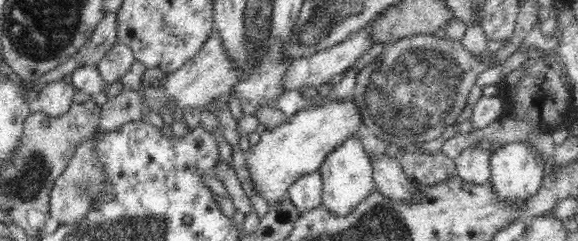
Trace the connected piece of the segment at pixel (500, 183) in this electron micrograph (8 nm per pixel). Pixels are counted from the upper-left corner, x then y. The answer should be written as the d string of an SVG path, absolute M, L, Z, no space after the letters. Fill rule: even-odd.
M510 143L502 146L491 155L490 185L499 194L499 197L510 204L519 204L530 197L534 197L543 183L544 159L538 153L536 147L529 143Z

